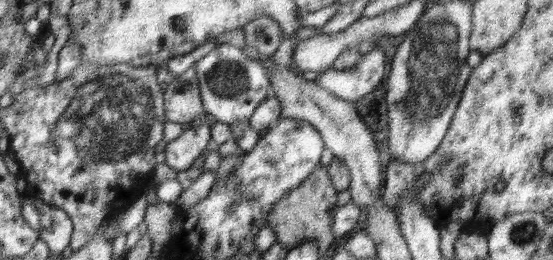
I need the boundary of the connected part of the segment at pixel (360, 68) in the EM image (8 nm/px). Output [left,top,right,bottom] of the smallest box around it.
[314,46,385,103]

